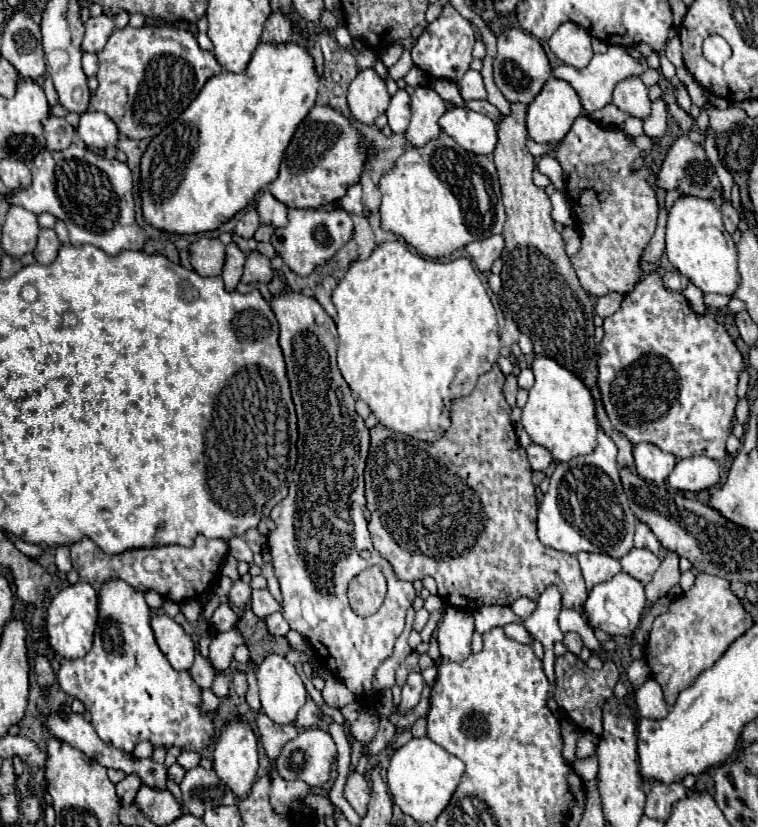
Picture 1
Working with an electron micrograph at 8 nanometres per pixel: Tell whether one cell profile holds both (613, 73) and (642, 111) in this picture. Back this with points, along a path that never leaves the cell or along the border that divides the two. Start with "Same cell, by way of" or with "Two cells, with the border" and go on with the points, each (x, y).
Two cells, with the border (612, 103), (612, 95), (614, 89), (617, 87), (617, 84), (619, 84), (619, 82), (622, 82), (626, 79), (631, 79), (632, 77), (641, 77)

